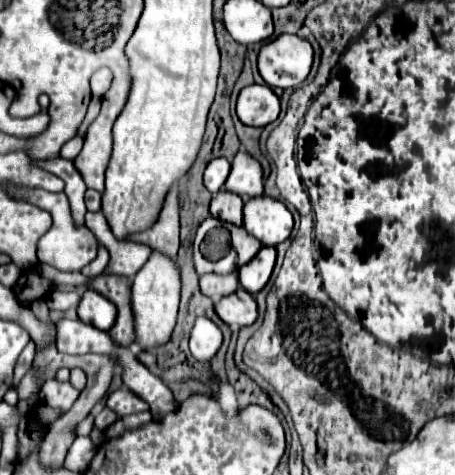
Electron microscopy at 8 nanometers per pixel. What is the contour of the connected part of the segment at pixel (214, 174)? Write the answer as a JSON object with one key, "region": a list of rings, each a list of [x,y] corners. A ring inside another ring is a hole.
{"region":[[[220,157],[220,159],[212,159],[204,171],[204,187],[214,195],[224,187],[224,181],[230,173],[230,161]]]}

